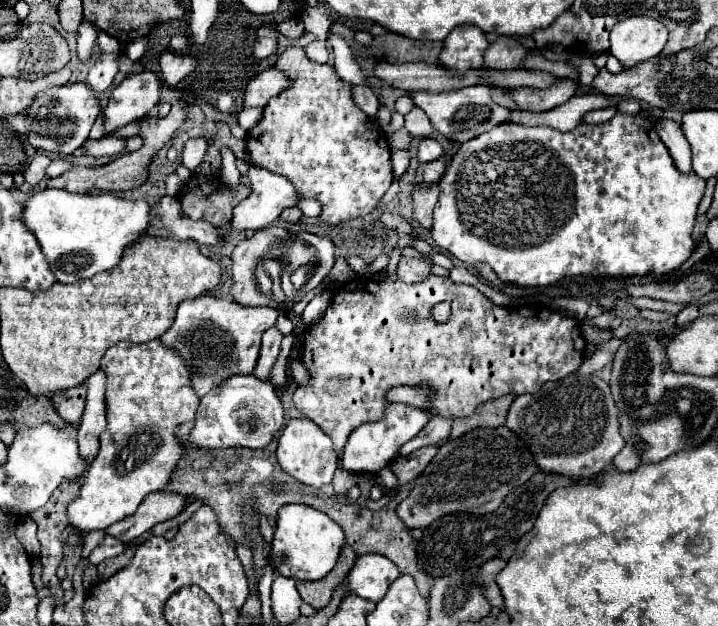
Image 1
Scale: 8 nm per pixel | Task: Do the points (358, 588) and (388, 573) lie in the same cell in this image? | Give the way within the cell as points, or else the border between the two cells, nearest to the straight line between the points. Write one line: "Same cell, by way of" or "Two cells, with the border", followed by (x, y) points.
Same cell, by way of (374, 586), (379, 578)

